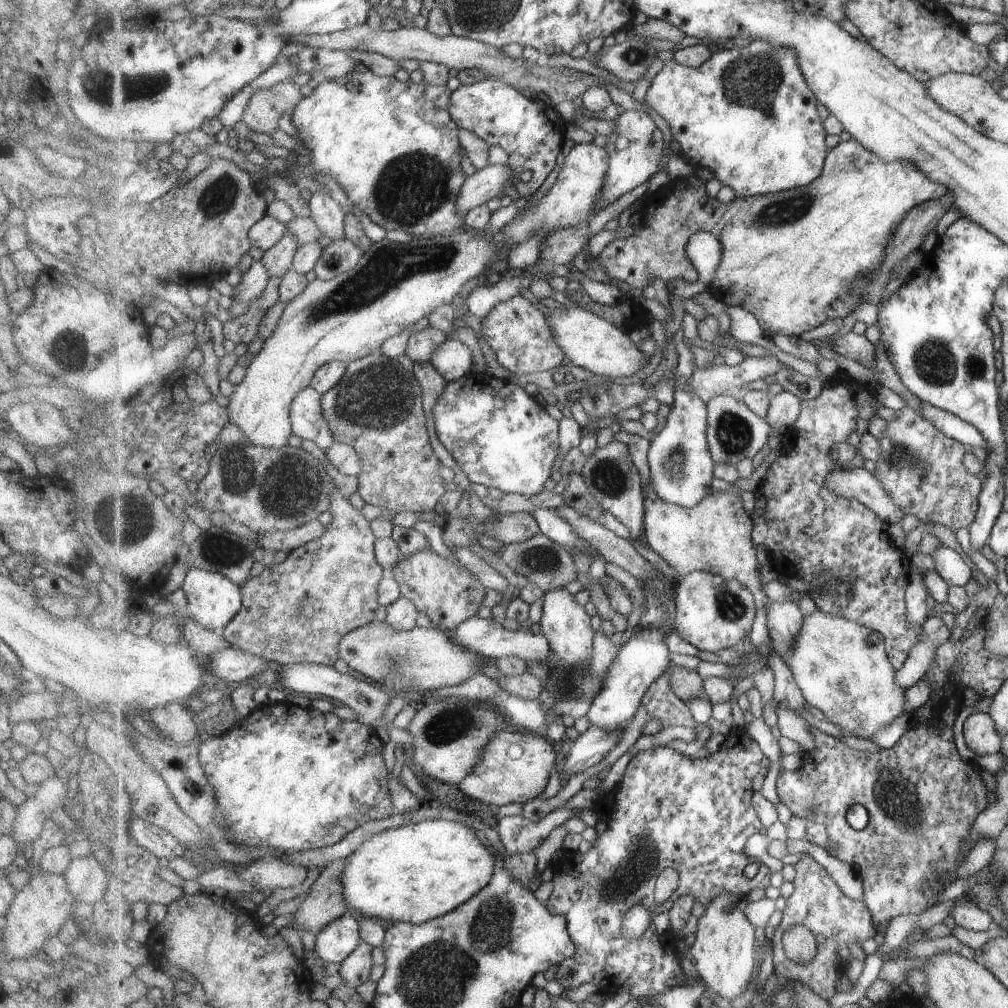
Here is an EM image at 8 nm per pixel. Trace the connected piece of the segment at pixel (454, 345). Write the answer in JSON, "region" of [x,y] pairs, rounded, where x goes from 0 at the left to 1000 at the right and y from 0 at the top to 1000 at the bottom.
{"region":[[[452,336],[442,338],[429,354],[428,362],[443,379],[468,370],[469,347]]]}

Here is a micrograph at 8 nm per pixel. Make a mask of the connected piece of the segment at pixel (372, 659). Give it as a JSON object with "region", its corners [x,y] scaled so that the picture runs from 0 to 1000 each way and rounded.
{"region":[[[371,617],[359,623],[346,627],[338,633],[335,640],[337,654],[339,654],[347,665],[353,666],[367,673],[370,677],[382,683],[384,686],[401,689],[406,695],[417,698],[418,685],[428,685],[428,683],[438,683],[438,681],[449,681],[461,677],[463,673],[471,668],[478,669],[478,653],[468,646],[463,646],[453,635],[447,635],[443,629],[429,620],[426,623],[412,623],[401,627],[394,626],[384,617]]]}

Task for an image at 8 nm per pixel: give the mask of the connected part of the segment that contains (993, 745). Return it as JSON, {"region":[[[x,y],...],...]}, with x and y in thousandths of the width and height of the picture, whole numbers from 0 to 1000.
{"region":[[[969,706],[957,713],[955,733],[960,743],[974,751],[993,747],[994,730],[980,707]]]}

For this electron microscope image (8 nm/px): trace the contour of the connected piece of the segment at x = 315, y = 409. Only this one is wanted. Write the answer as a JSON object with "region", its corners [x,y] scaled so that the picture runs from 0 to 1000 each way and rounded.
{"region":[[[307,383],[296,392],[290,404],[292,431],[300,437],[311,438],[320,447],[332,440],[327,420],[321,411],[321,392]]]}

